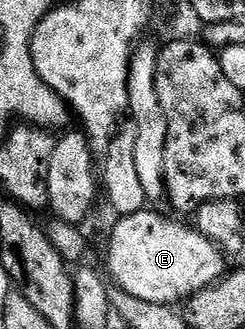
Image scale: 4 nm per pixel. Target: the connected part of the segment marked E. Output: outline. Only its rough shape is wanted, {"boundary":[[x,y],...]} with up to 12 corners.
{"boundary":[[148,208],[116,221],[106,273],[174,307],[223,277],[198,230]]}

